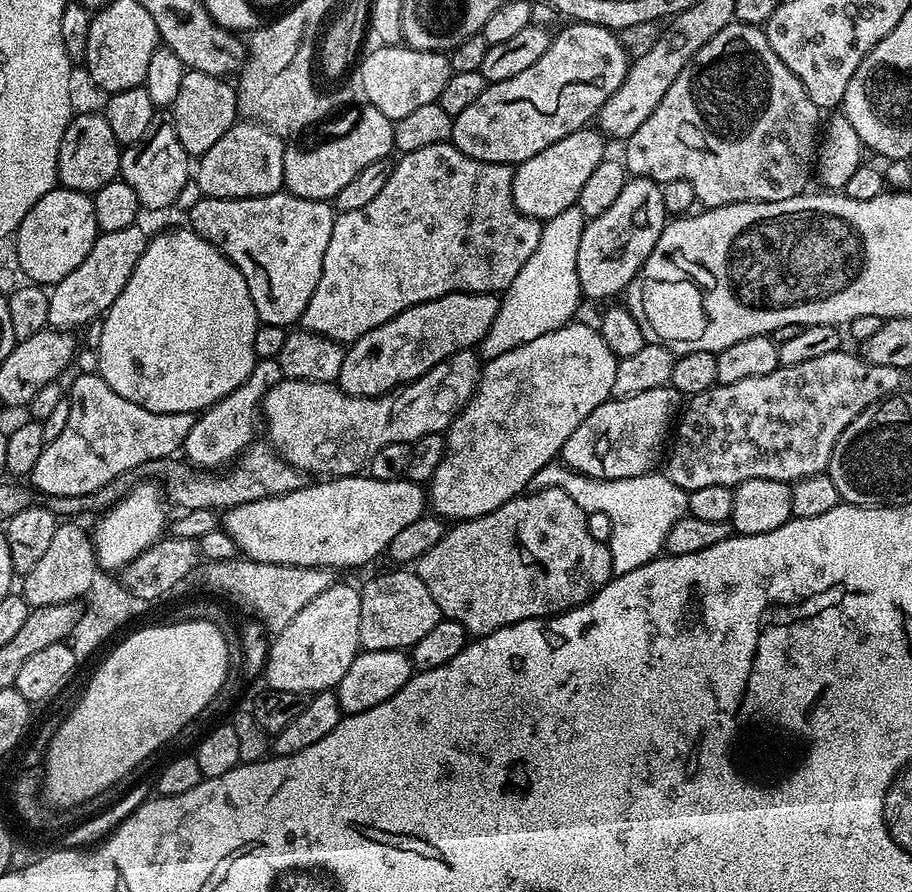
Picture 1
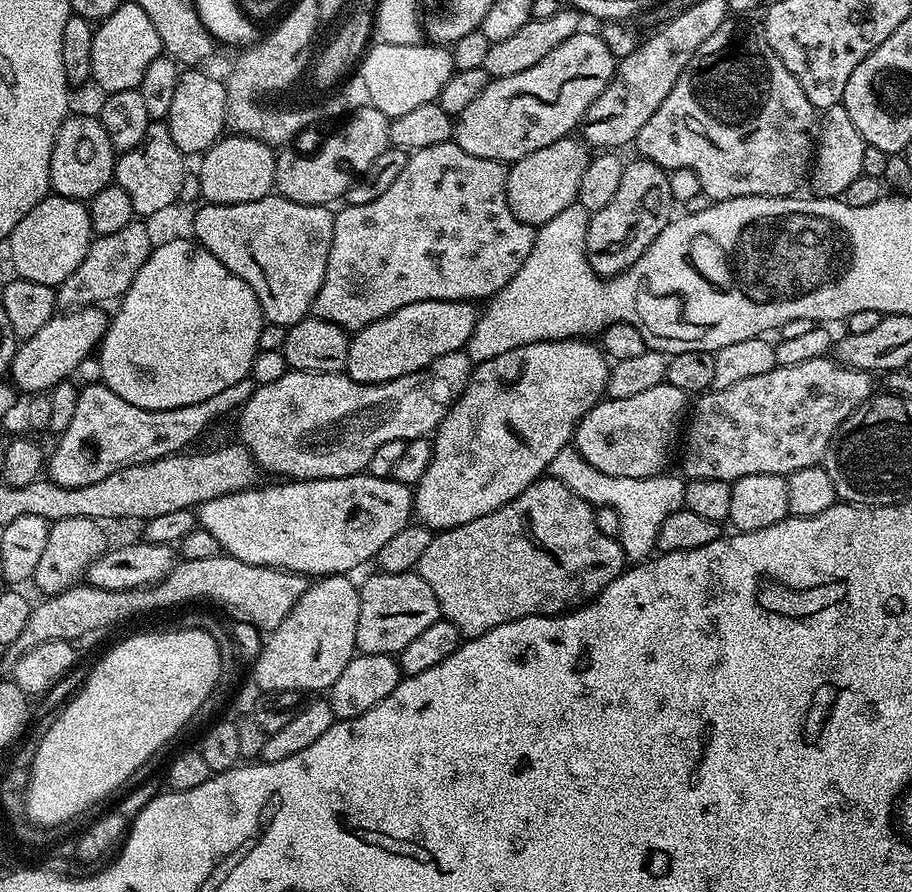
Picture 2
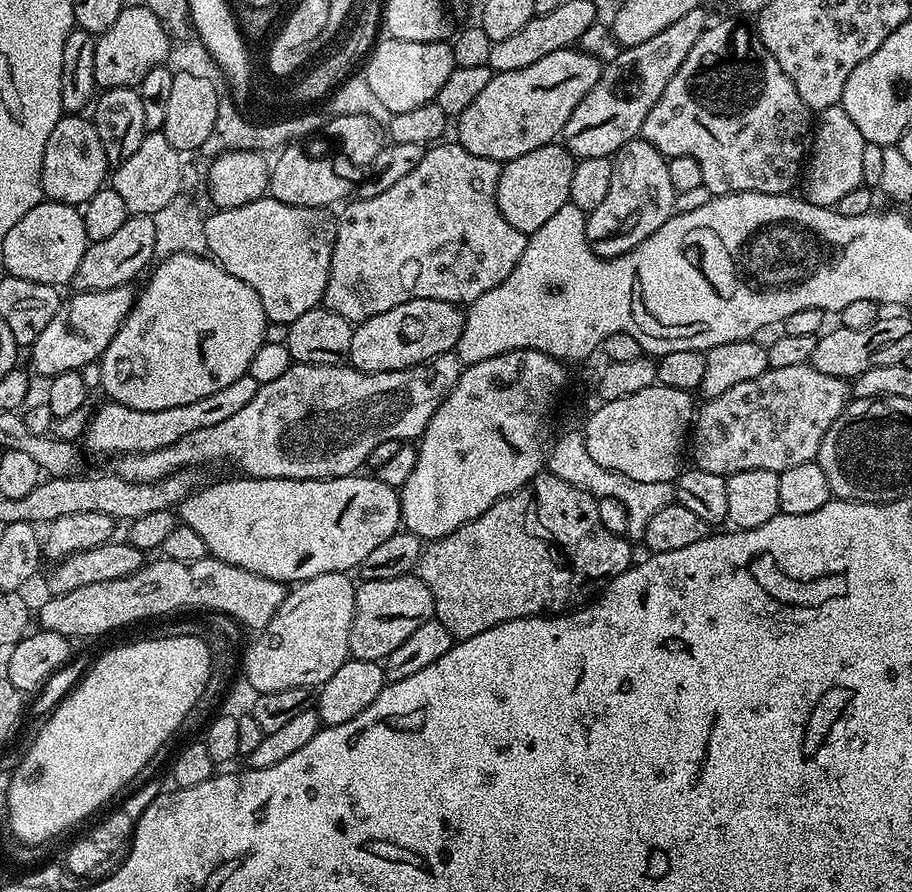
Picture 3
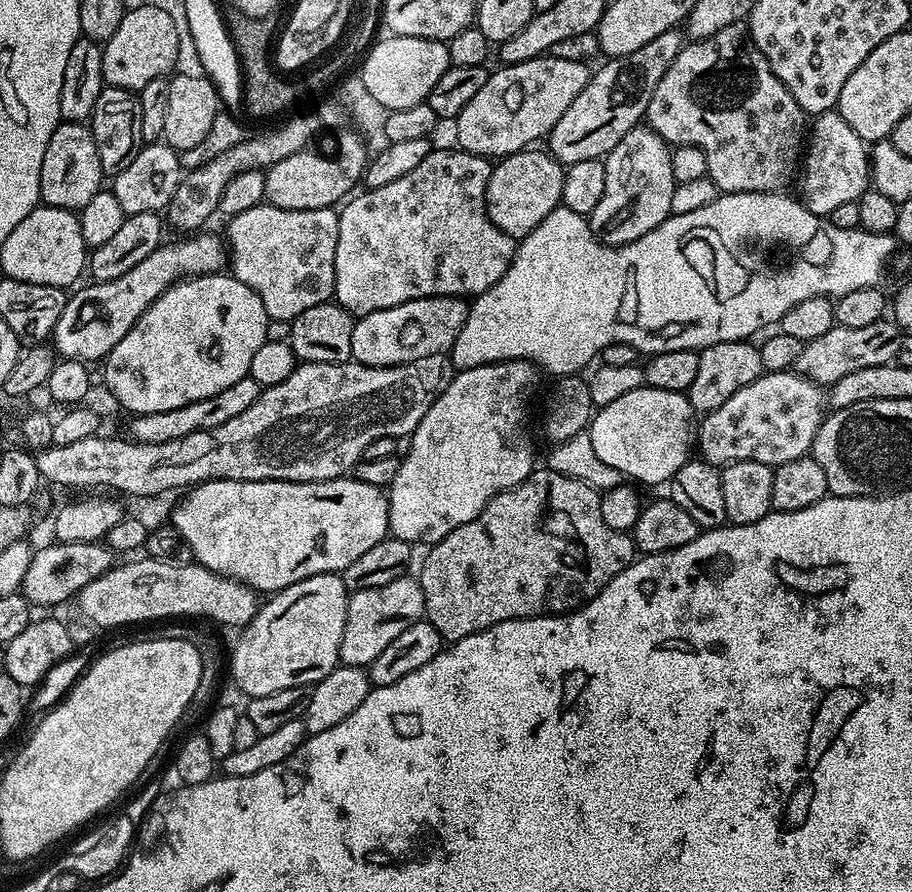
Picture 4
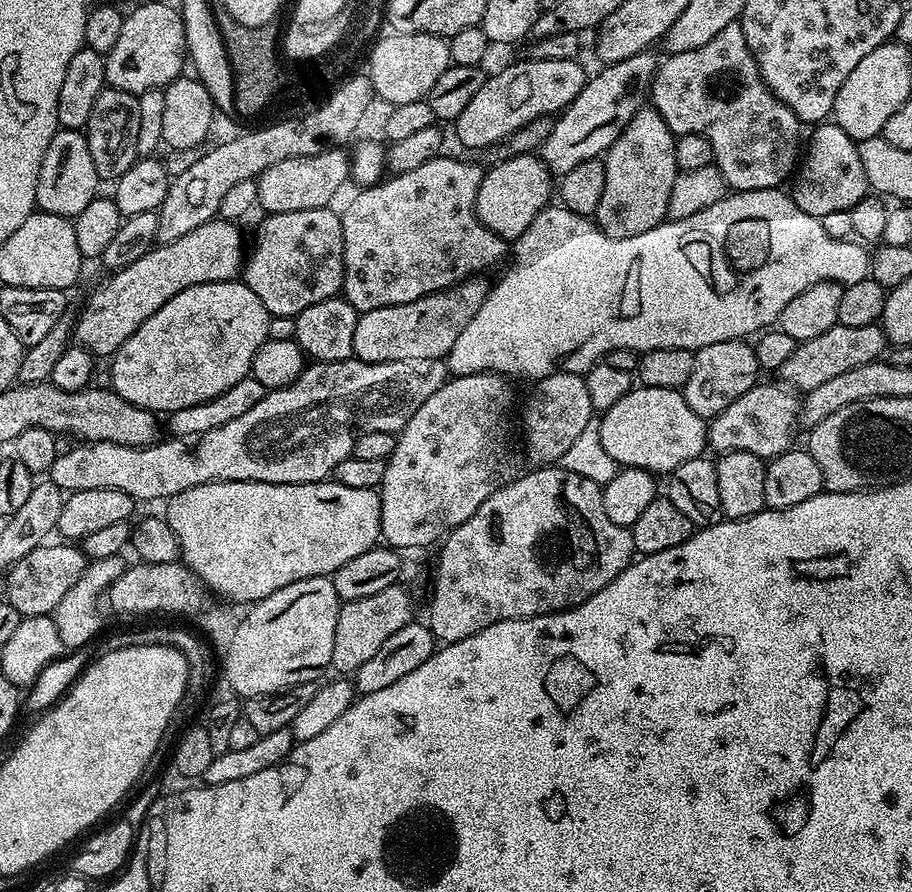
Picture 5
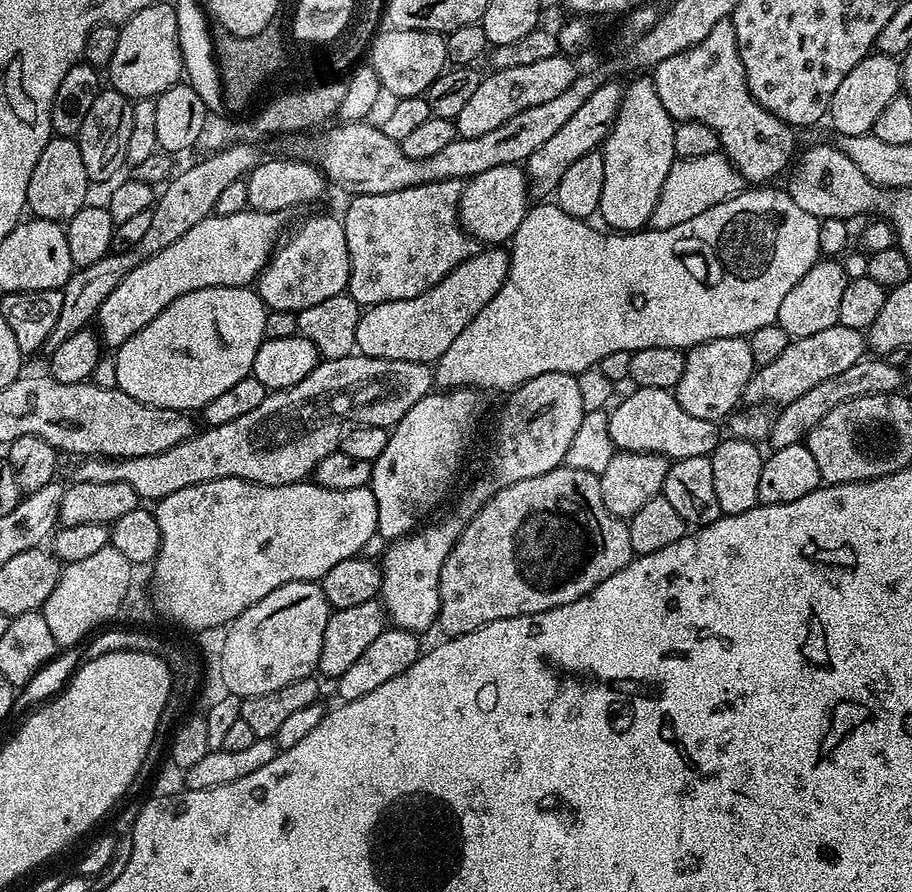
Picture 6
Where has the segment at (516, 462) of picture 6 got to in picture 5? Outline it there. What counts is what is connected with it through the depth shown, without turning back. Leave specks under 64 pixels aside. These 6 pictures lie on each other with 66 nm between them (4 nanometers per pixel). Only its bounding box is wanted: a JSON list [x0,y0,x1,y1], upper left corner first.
[524,370,594,466]

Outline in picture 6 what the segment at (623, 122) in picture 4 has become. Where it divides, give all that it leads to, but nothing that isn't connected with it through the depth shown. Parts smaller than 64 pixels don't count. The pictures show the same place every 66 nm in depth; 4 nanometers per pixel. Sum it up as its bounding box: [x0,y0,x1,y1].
[526,82,622,197]

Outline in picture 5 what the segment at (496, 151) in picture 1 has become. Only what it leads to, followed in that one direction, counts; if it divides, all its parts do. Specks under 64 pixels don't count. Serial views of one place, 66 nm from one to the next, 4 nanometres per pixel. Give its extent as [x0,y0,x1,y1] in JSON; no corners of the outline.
[454,58,586,148]

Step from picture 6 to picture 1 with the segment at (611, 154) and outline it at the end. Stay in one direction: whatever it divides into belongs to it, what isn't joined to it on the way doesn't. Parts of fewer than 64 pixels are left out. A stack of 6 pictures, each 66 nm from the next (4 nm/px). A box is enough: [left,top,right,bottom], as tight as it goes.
[576,177,668,300]

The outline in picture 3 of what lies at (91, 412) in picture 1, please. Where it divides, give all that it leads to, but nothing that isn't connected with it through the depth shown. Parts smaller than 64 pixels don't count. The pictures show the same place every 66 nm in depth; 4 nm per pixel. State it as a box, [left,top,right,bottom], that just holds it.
[83,376,261,456]

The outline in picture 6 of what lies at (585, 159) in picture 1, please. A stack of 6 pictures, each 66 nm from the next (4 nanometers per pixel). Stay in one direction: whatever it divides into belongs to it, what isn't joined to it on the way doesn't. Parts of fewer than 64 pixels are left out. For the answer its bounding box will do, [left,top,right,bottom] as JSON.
[460,164,530,246]

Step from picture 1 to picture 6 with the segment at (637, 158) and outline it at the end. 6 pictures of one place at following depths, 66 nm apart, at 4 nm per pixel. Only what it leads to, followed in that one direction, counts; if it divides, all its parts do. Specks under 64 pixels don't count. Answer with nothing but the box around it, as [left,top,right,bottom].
[650,19,797,185]

